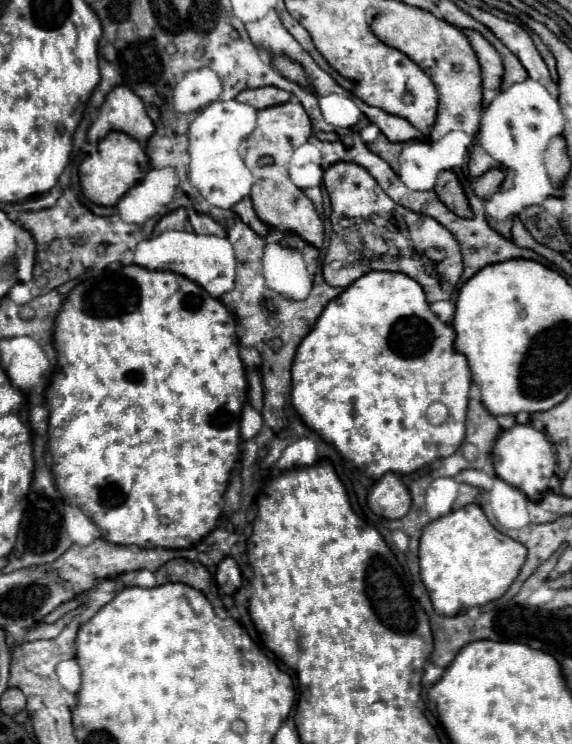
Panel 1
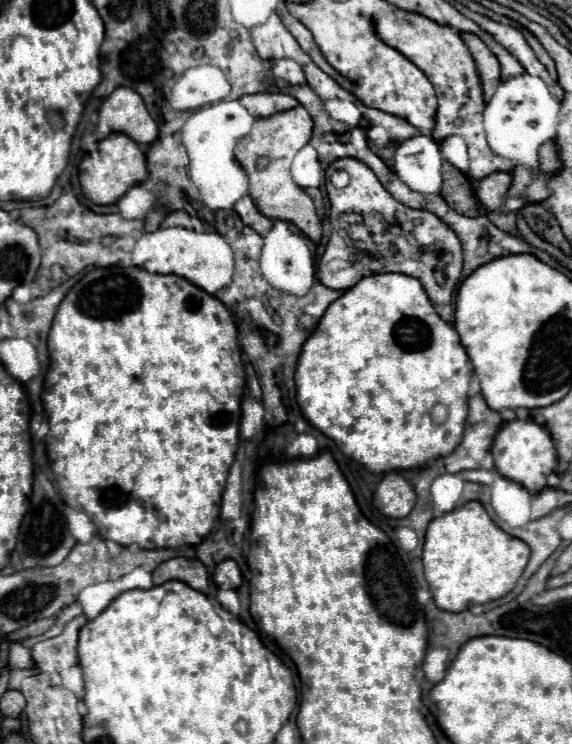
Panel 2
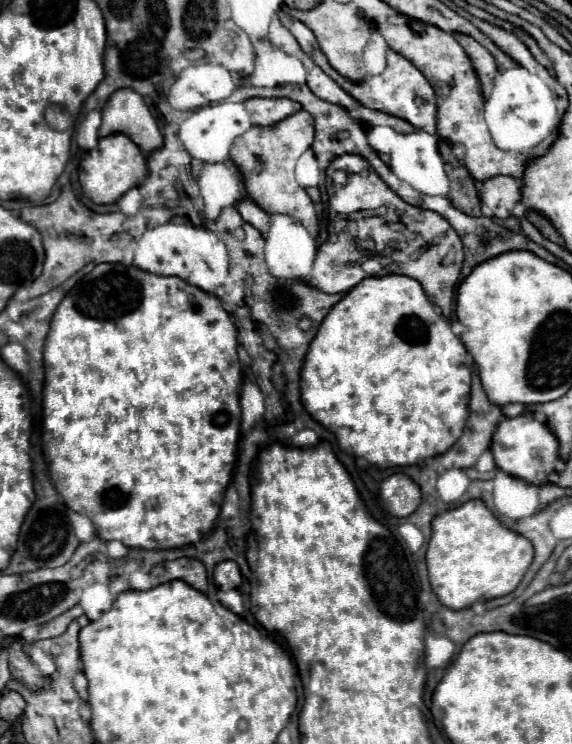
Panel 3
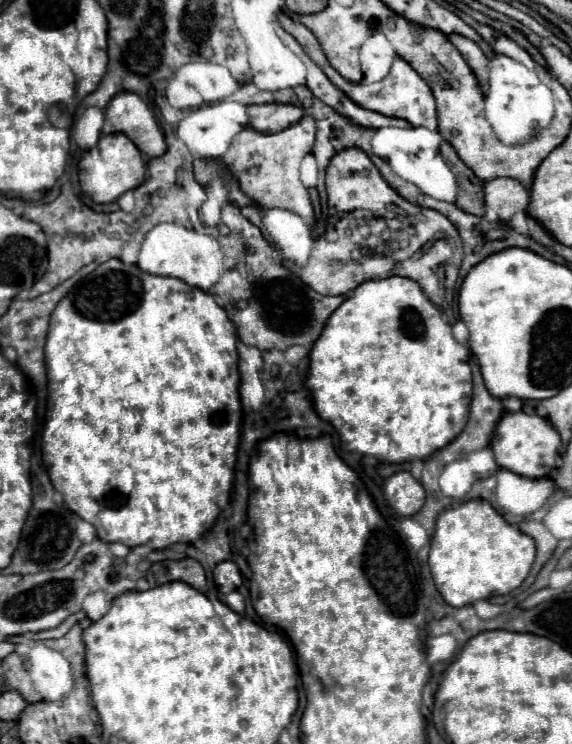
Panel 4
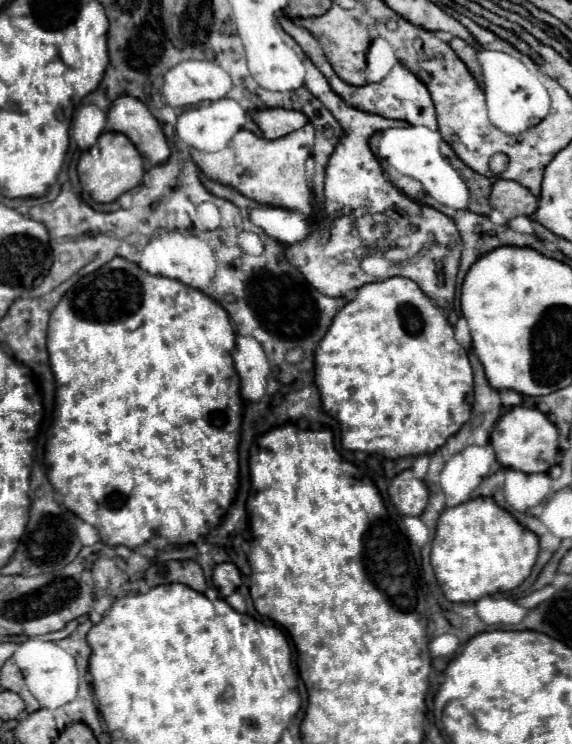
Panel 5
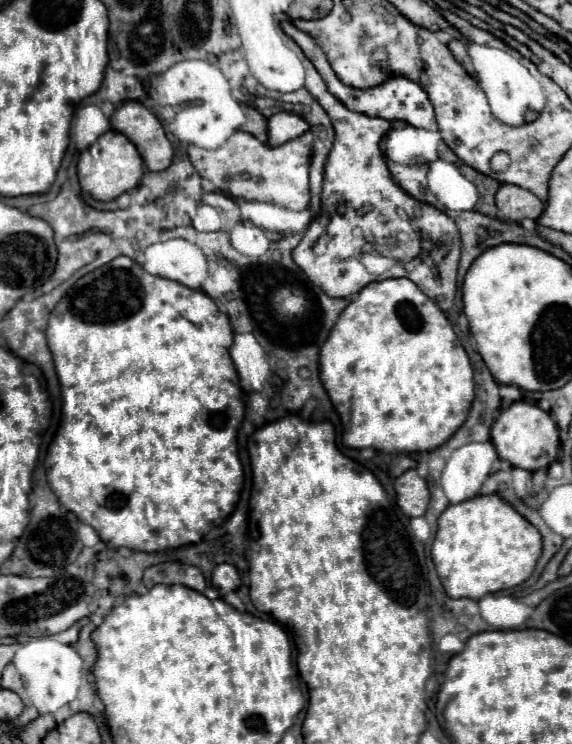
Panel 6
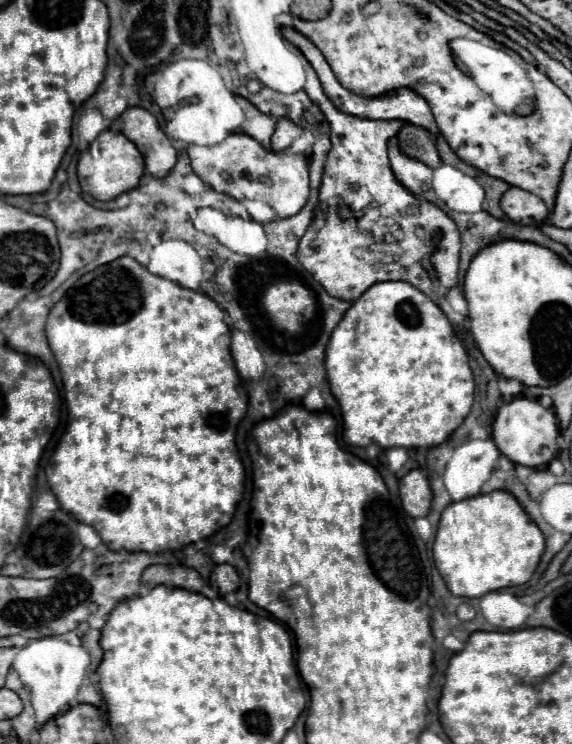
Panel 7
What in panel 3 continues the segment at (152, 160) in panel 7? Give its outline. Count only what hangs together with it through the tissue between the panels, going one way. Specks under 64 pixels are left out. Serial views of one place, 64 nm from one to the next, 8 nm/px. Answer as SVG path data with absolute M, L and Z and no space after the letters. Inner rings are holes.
M132 88L116 90L102 108L100 136L104 138L114 132L126 134L144 152L154 152L164 144L158 124L152 118L148 106Z

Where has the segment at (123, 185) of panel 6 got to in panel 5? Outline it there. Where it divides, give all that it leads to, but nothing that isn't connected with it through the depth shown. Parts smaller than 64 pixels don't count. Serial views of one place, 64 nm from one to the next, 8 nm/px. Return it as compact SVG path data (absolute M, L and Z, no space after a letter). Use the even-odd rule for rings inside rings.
M104 132L96 145L82 154L78 162L78 176L82 190L88 192L96 202L114 202L124 192L142 184L144 160L136 146L118 132Z

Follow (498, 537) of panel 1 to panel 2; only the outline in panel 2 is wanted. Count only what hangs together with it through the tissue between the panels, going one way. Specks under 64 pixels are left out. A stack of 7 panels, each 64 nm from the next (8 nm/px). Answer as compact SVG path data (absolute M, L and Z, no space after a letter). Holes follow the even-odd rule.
M468 502L434 518L426 528L422 548L426 582L436 606L446 612L462 612L474 604L486 604L506 596L524 572L528 558L528 544L500 530L480 502Z

